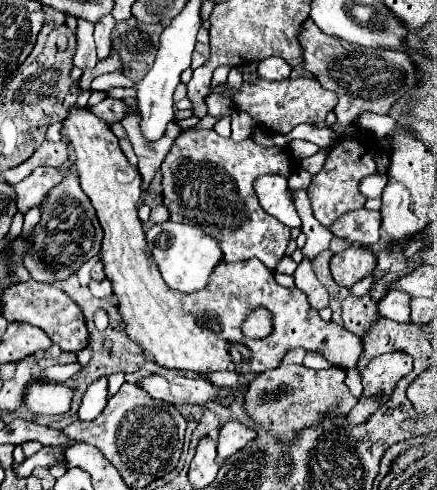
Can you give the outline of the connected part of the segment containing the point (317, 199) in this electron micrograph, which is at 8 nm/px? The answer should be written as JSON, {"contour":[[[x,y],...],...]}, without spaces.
{"contour":[[[362,136],[362,138],[340,138],[328,158],[326,164],[322,166],[322,170],[314,176],[310,188],[308,188],[308,198],[312,204],[312,212],[314,218],[330,228],[342,214],[364,208],[366,198],[360,194],[358,184],[364,176],[374,174],[376,172],[376,164],[374,164],[374,154],[376,154],[378,146],[374,144],[374,140],[370,140],[370,136]]]}

